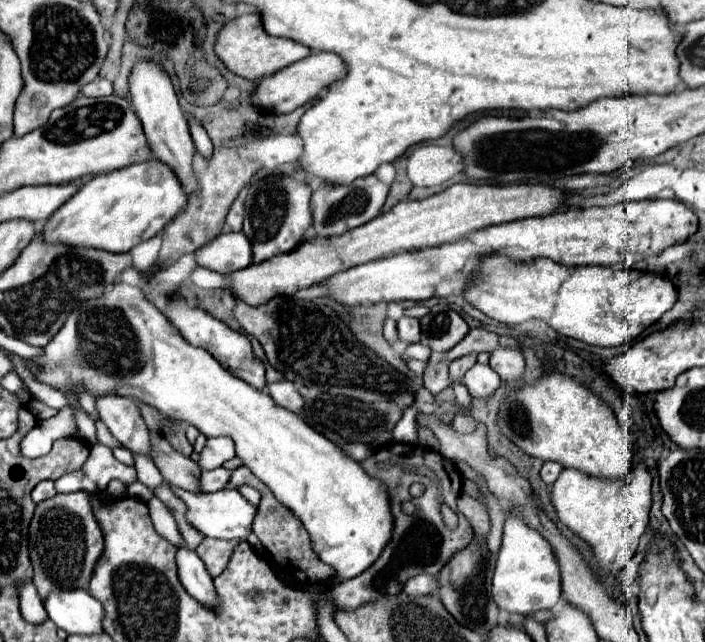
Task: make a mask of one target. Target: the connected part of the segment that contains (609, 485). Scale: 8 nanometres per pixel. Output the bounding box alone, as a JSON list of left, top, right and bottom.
[551,450,651,574]

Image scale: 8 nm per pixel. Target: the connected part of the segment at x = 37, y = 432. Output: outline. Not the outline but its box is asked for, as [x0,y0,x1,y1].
[21,406,77,458]

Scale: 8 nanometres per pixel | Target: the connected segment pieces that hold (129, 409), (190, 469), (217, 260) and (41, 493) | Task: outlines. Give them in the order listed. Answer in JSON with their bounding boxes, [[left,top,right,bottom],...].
[[95,396,149,454],[151,430,201,492],[195,232,251,274],[33,480,57,502]]

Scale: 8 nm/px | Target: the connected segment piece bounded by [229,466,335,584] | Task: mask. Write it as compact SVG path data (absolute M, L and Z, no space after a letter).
M239 466L231 472L231 480L229 486L239 486L239 484L247 484L253 486L261 492L261 504L257 508L257 516L253 520L253 532L259 536L261 544L273 554L275 562L281 568L287 568L295 574L297 580L301 582L313 582L313 584L321 584L333 578L333 568L329 568L325 562L321 562L317 558L317 554L311 550L311 542L309 542L309 532L305 530L305 526L299 524L299 520L291 514L291 510L287 510L275 496L273 492L261 480L257 480L257 476L253 476L253 472L247 466Z

